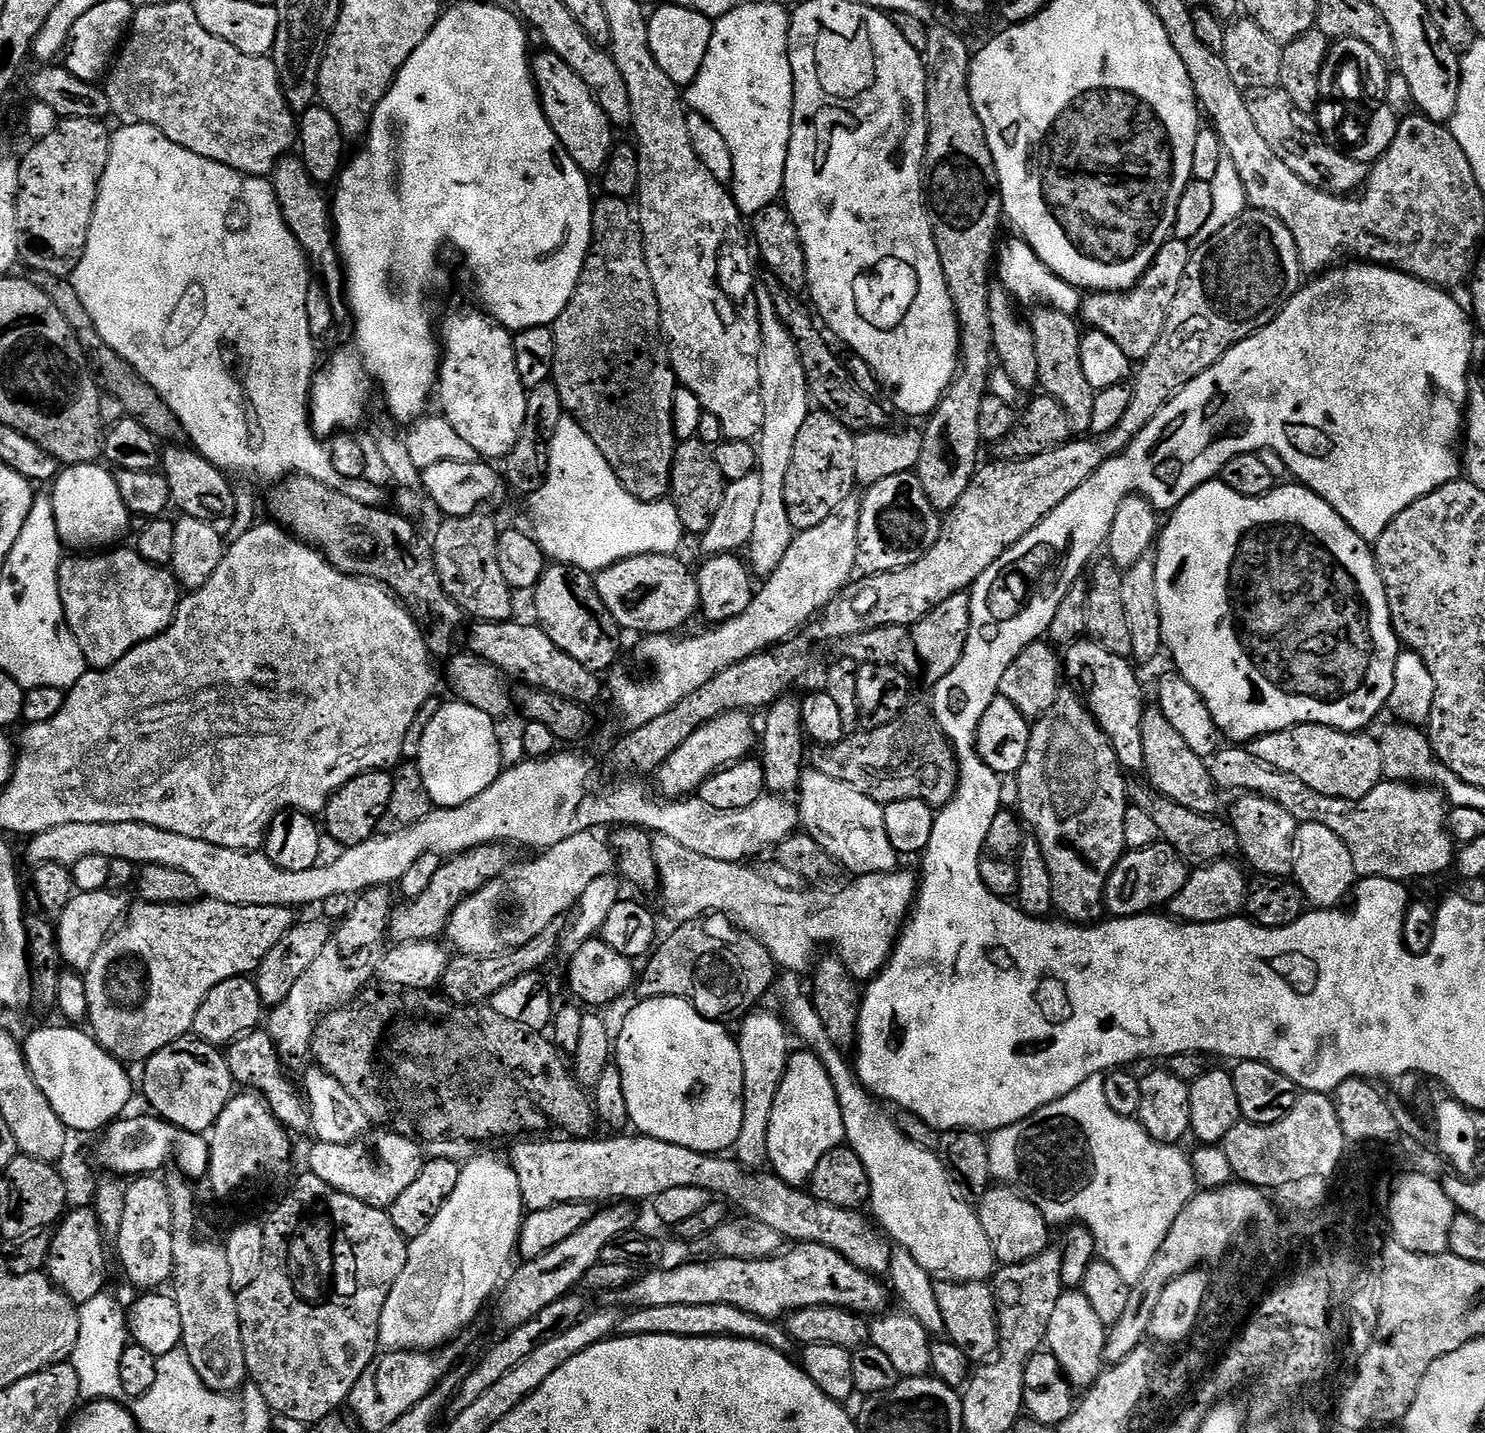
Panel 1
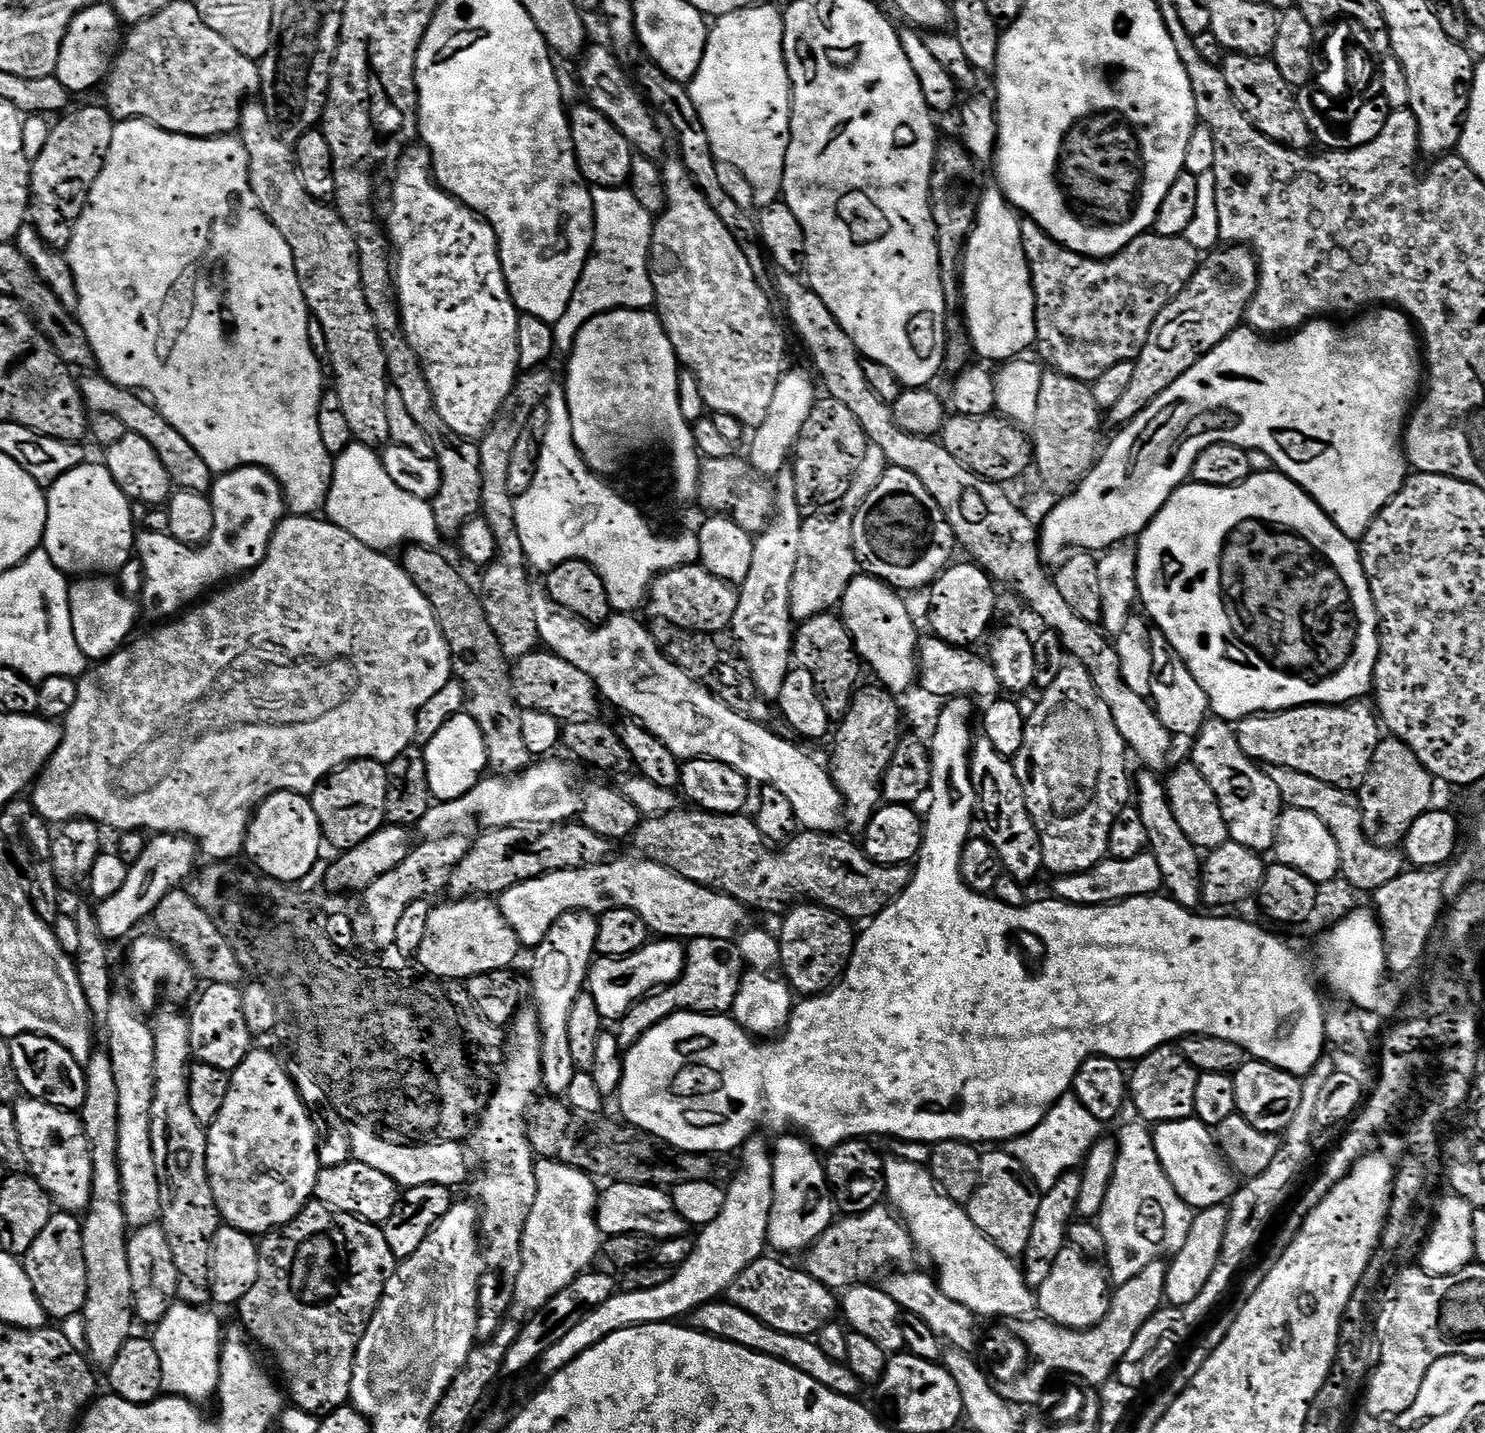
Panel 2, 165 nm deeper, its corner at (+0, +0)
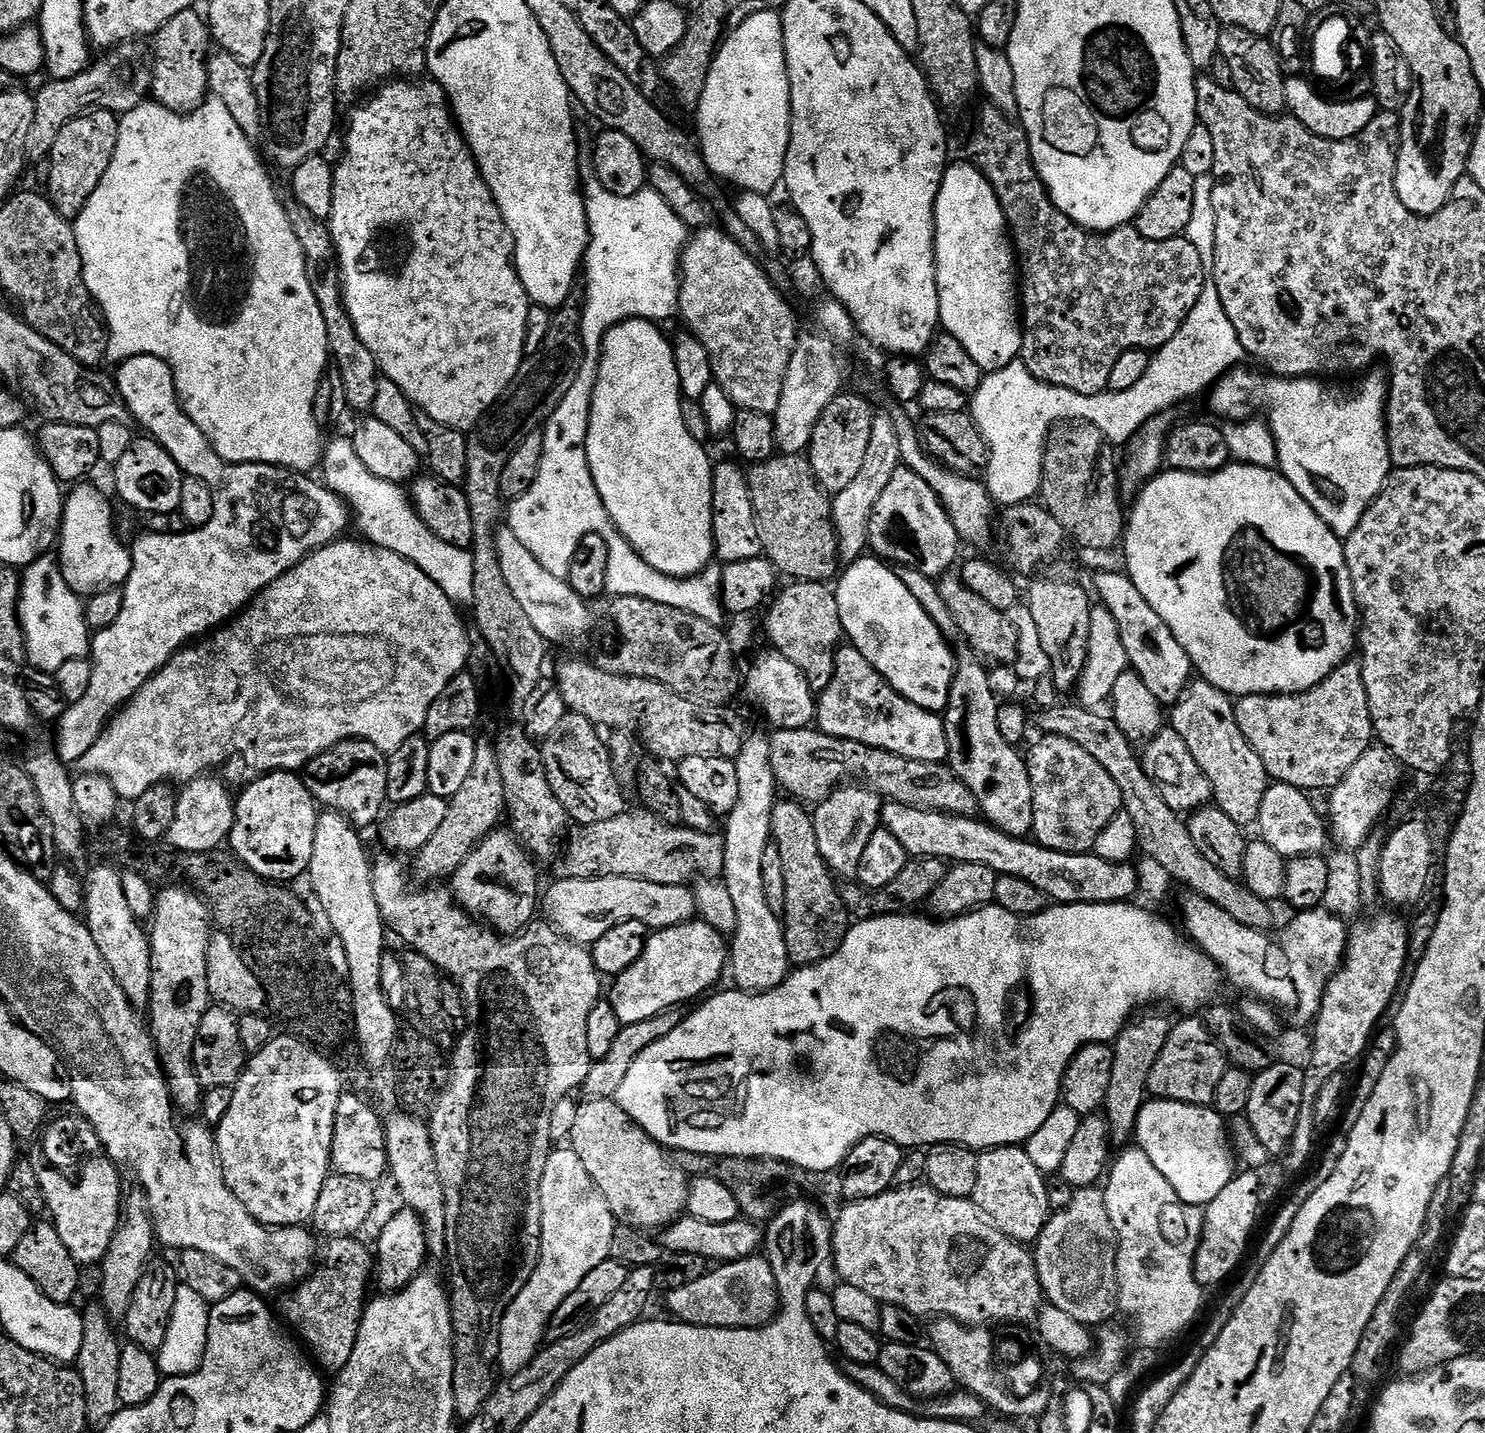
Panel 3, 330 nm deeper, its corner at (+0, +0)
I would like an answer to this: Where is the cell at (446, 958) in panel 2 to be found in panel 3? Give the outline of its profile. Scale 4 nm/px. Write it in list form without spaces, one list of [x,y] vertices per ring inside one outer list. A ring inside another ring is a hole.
[[[495,830],[477,845],[462,866],[458,866],[458,870],[450,877],[450,891],[455,903],[487,927],[501,934],[522,932],[538,916],[538,897],[542,892],[542,884],[540,888],[536,881],[535,866],[528,849],[511,831]]]

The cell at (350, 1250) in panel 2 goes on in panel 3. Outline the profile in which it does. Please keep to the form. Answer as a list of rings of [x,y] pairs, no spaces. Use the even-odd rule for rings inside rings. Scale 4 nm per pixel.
[[[349,1236],[329,1239],[320,1254],[322,1261],[284,1304],[285,1318],[304,1335],[303,1343],[312,1347],[311,1355],[325,1373],[339,1374],[350,1362],[368,1302],[366,1292],[374,1274],[374,1256],[359,1240]]]

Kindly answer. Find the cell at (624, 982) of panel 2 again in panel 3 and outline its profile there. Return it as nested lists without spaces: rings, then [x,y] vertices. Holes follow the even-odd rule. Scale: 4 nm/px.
[[[689,922],[679,924],[673,928],[659,929],[648,937],[648,948],[642,950],[642,958],[634,962],[618,977],[615,977],[610,993],[612,1005],[624,1024],[633,1024],[639,1020],[647,1020],[650,1014],[666,1012],[680,1006],[683,1000],[692,1000],[695,996],[703,997],[711,984],[720,980],[720,975],[725,975],[730,964],[730,944],[725,933],[714,930],[703,922]]]

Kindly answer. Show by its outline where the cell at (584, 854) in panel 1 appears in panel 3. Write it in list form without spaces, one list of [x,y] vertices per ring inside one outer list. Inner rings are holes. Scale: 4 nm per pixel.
[[[607,876],[606,878],[563,878],[557,884],[547,885],[542,896],[542,912],[547,923],[575,944],[591,946],[622,922],[642,922],[649,930],[673,928],[687,924],[697,915],[696,893],[683,884],[662,886],[638,878]]]

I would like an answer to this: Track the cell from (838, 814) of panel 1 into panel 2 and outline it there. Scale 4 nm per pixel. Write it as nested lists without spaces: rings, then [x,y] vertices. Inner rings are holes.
[[[537,595],[536,608],[540,642],[556,656],[565,658],[572,666],[582,670],[599,689],[601,697],[626,712],[641,724],[674,754],[681,762],[714,760],[737,770],[751,783],[774,785],[785,794],[794,808],[797,823],[807,831],[837,833],[844,824],[844,800],[831,773],[824,769],[794,743],[768,730],[765,723],[744,717],[722,702],[711,690],[697,681],[669,659],[653,638],[649,627],[629,613],[609,617],[599,626],[593,626],[579,616],[566,613],[549,595]]]

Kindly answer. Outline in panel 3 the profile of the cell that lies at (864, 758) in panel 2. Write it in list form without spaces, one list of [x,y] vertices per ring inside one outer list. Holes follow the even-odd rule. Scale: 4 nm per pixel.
[[[848,782],[834,789],[812,812],[814,834],[818,837],[818,850],[833,877],[855,877],[858,862],[874,830],[882,827],[882,797],[867,786]]]

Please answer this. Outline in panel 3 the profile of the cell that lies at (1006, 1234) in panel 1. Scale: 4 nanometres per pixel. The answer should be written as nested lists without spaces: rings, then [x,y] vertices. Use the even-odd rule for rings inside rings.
[[[1023,1147],[986,1148],[978,1155],[978,1183],[974,1186],[971,1200],[991,1218],[994,1227],[1002,1230],[1002,1234],[1028,1246],[1039,1240],[1048,1224],[1052,1212],[1048,1187],[1045,1173],[1030,1162],[1030,1154]]]

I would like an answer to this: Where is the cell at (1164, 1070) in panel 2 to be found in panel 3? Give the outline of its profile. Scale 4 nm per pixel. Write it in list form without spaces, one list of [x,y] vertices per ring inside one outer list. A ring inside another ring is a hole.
[[[1177,1019],[1173,1023],[1170,1038],[1166,1038],[1166,1046],[1162,1046],[1162,1054],[1158,1054],[1158,1062],[1154,1062],[1154,1070],[1150,1070],[1149,1093],[1157,1100],[1211,1105],[1214,1092],[1222,1082],[1222,1076],[1229,1070],[1230,1061],[1224,1055],[1218,1041],[1210,1034],[1203,1019],[1180,1019],[1184,1020]]]

